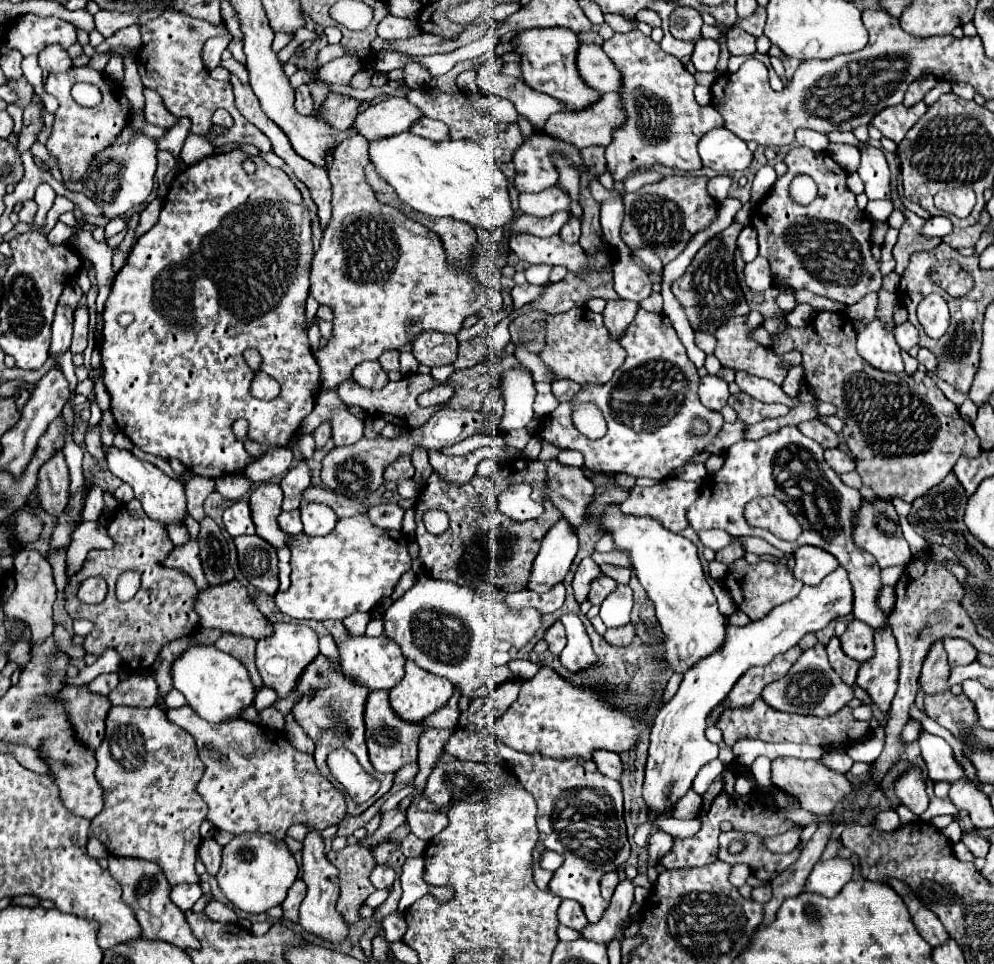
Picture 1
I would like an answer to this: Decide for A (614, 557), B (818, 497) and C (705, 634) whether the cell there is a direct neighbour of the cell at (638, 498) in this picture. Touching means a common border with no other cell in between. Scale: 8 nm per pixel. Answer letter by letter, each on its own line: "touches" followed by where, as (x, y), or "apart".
A: apart
B: touches (691, 506)
C: touches (649, 515)

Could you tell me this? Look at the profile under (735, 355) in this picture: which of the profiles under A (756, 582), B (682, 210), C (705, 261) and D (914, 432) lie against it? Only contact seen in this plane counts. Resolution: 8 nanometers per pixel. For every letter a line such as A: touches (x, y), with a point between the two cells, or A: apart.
A: apart
B: apart
C: touches (728, 321)
D: touches (782, 355)

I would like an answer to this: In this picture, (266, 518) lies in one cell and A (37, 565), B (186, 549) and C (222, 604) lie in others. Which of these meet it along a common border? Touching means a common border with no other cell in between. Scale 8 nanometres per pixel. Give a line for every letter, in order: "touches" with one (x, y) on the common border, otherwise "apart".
A: apart
B: apart
C: apart

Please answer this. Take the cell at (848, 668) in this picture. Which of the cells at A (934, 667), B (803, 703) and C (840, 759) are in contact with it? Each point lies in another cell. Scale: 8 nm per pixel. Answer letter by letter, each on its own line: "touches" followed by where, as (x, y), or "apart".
A: apart
B: touches (834, 669)
C: apart

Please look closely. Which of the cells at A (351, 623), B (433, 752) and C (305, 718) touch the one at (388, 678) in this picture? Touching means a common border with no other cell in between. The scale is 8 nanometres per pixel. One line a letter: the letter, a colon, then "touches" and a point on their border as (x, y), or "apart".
A: touches (350, 632)
B: apart
C: touches (353, 678)

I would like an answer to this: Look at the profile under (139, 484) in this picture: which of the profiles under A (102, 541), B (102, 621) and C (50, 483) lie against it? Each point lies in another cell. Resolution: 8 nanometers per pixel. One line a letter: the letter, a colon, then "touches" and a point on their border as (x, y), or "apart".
A: apart
B: touches (147, 514)
C: apart

